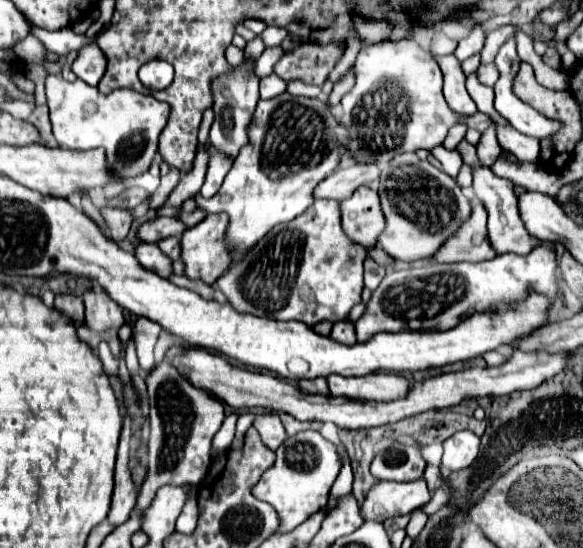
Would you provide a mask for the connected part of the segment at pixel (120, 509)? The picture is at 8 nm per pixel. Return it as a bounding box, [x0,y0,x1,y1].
[107,412,137,526]

